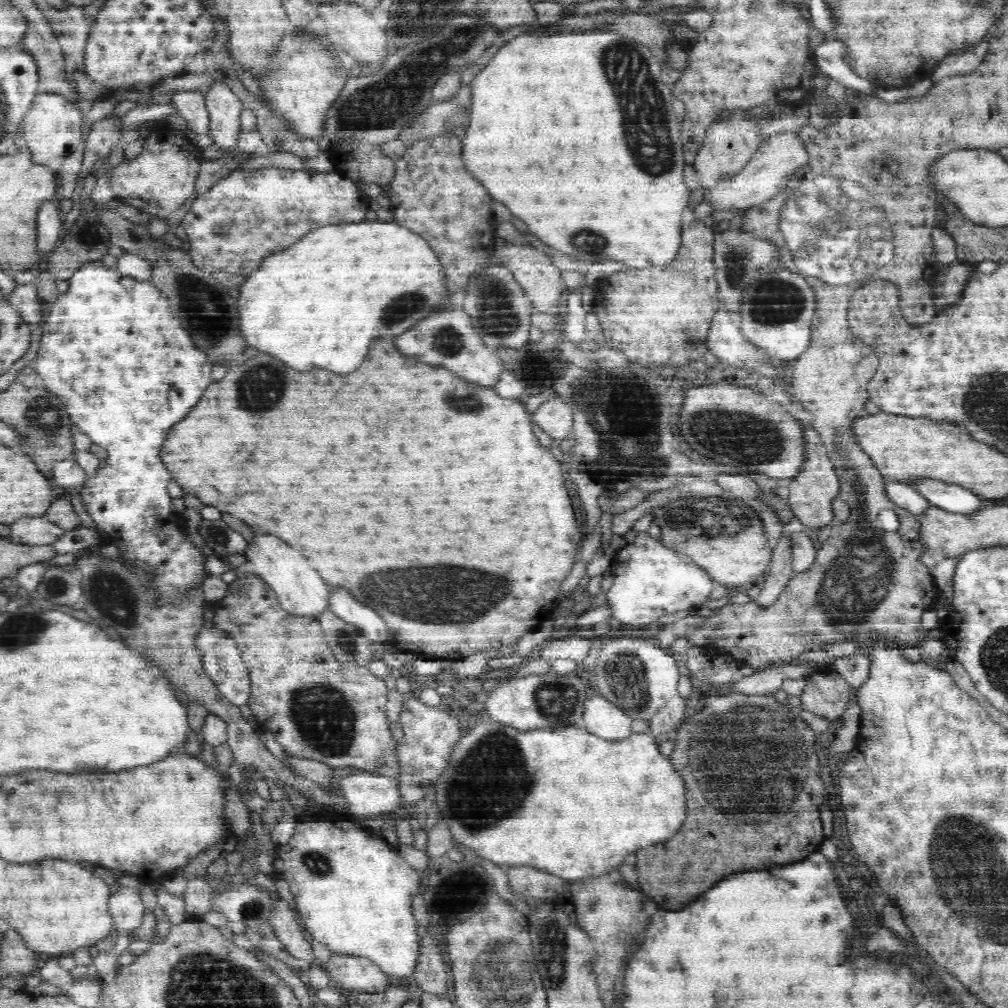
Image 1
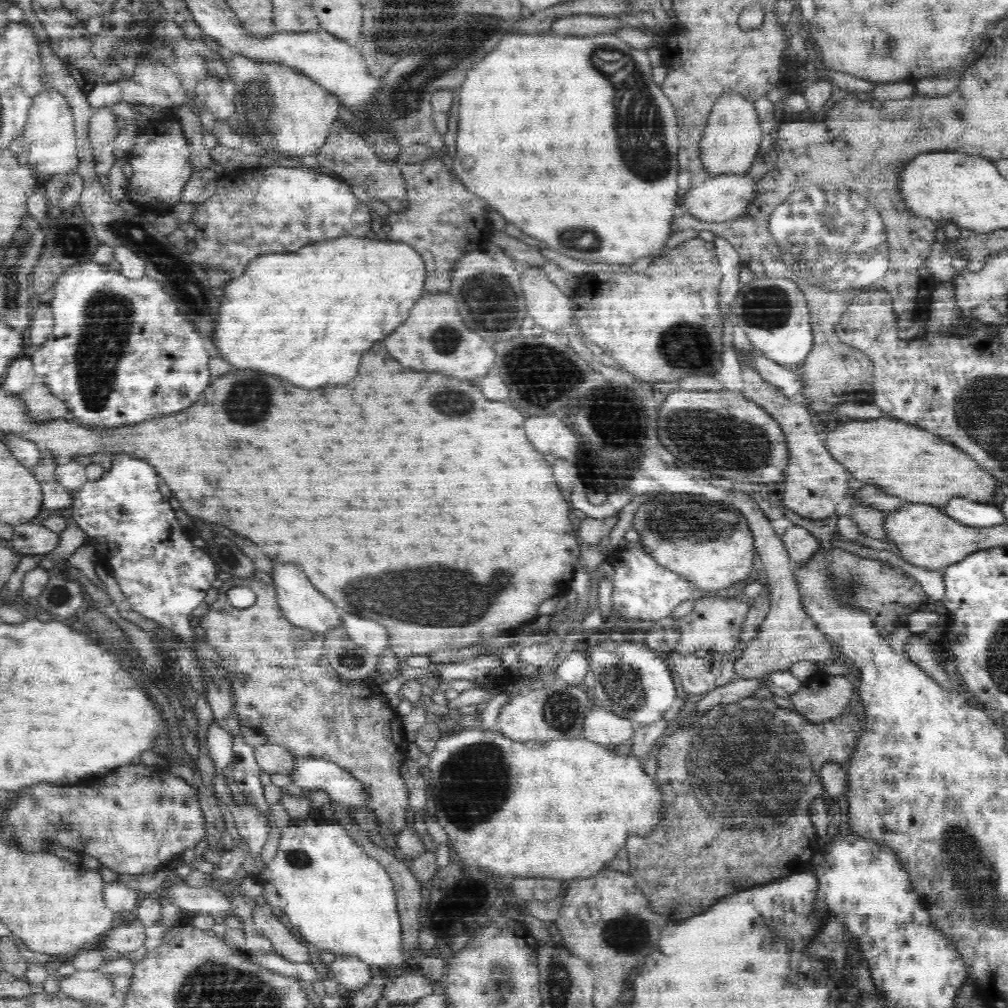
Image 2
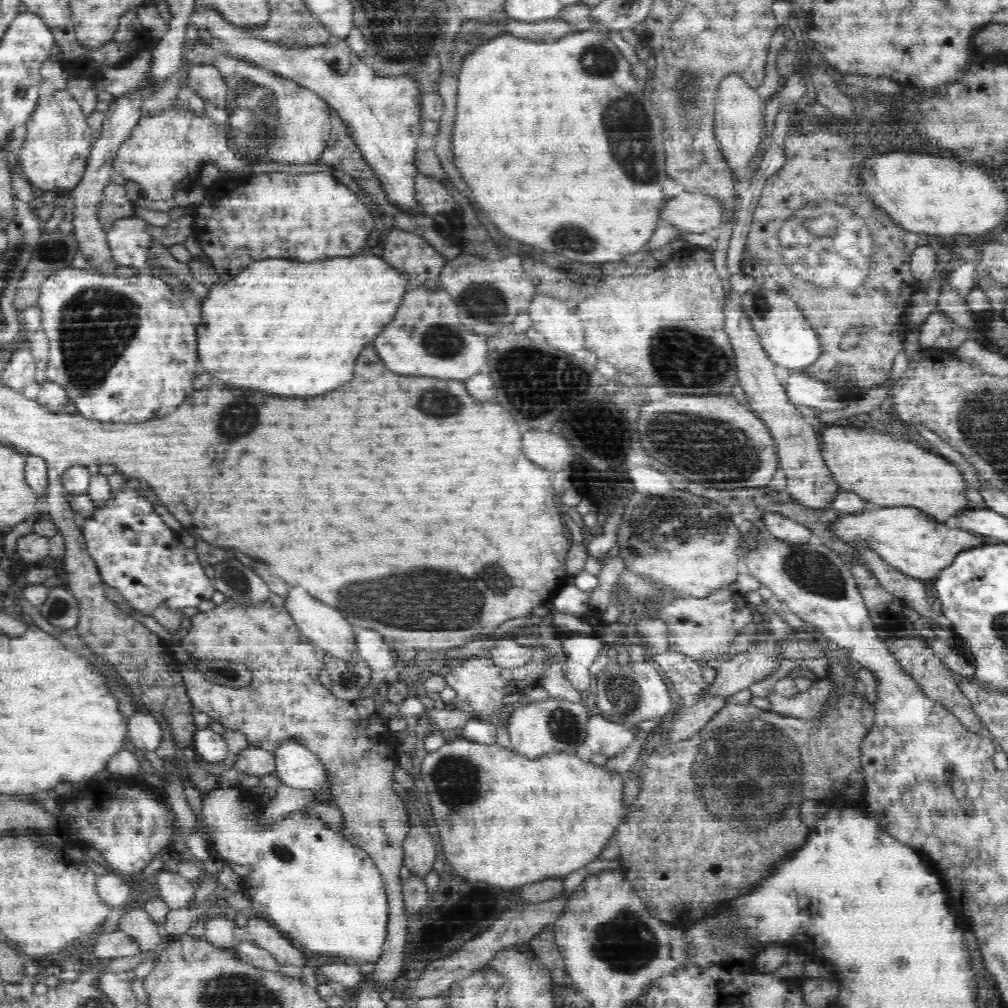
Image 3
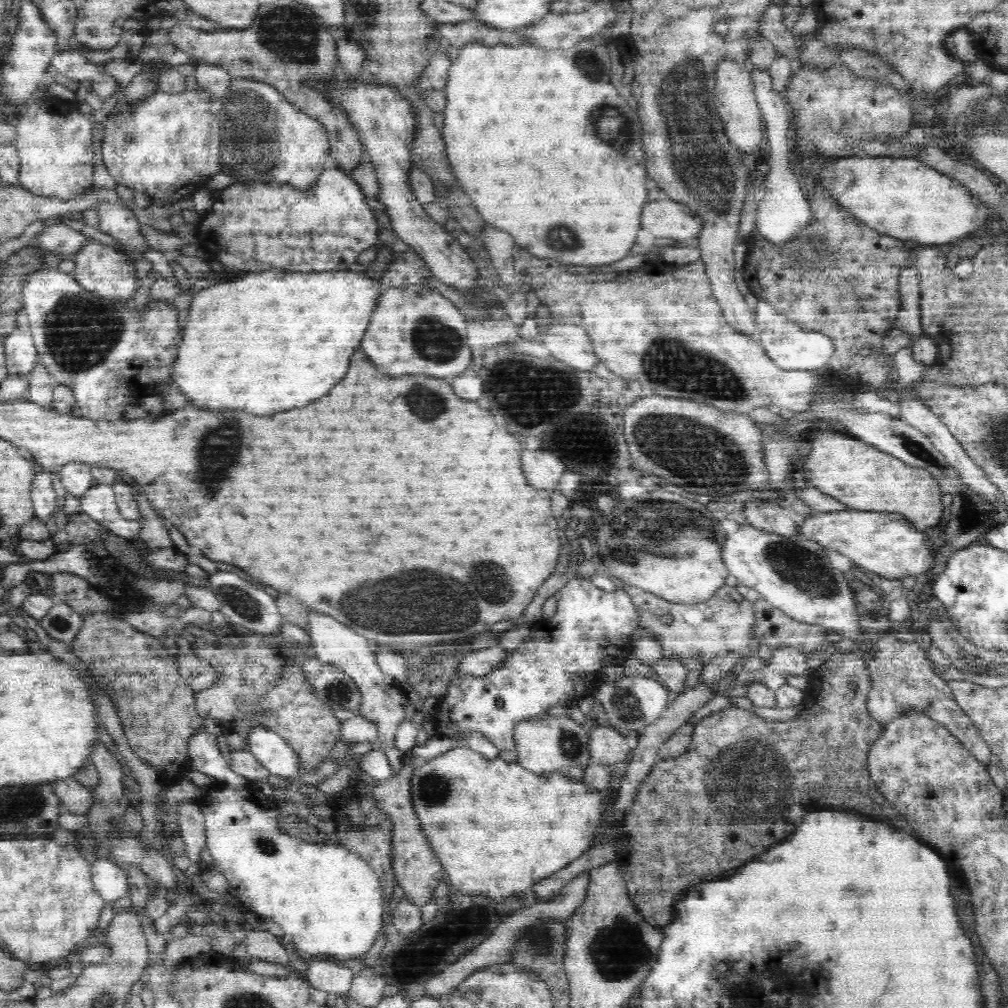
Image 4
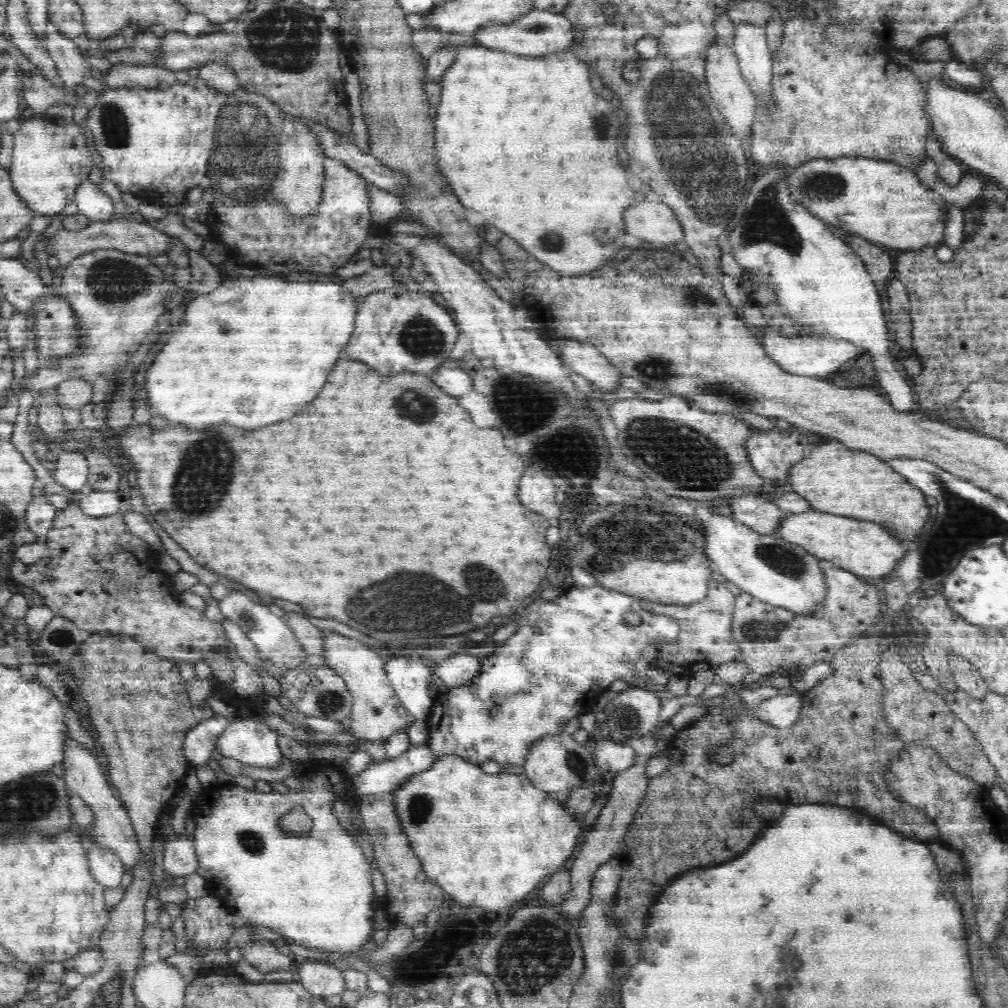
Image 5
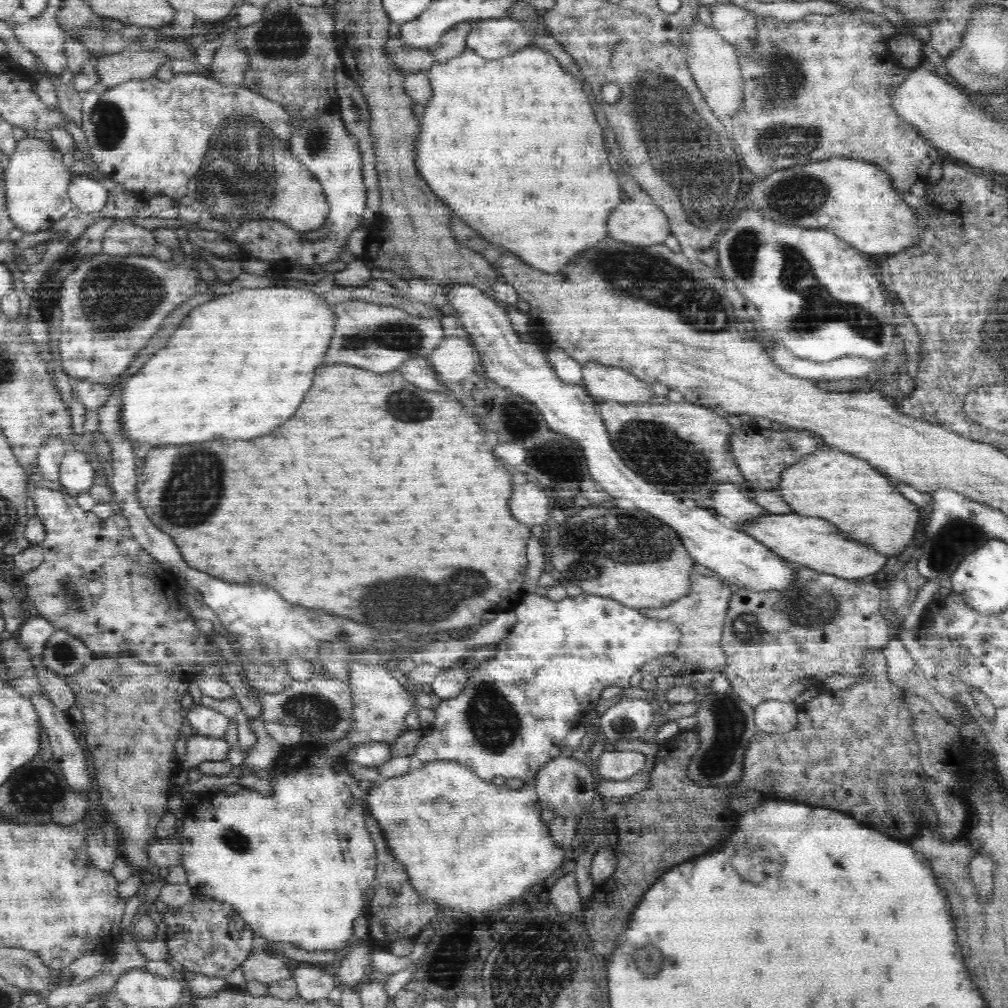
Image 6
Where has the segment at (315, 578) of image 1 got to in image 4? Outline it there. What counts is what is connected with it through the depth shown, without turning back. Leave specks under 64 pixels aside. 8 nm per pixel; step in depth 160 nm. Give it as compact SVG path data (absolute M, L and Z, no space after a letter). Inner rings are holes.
M309 610L307 628L313 648L316 649L316 658L324 665L335 664L357 684L362 697L358 706L359 716L376 724L379 732L377 746L395 747L398 726L407 720L406 703L409 698L398 681L394 682L393 678L380 670L374 651L366 642L367 638L362 638L362 634L352 630L345 623L340 623L332 616L320 614L314 610Z

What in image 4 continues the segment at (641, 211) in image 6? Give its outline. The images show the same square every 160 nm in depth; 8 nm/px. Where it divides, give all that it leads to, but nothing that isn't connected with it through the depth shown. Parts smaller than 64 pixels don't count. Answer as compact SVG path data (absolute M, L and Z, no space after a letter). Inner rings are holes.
M662 198L644 206L642 227L656 238L670 238L683 243L704 230L706 221L696 215L687 203Z

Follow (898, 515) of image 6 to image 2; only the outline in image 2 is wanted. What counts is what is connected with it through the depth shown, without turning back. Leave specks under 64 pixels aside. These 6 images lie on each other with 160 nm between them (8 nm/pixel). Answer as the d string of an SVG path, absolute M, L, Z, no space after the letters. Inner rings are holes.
M890 417L876 419L854 419L845 422L839 428L823 436L827 451L850 472L850 477L859 485L873 485L880 487L890 496L898 496L910 503L922 503L930 506L946 506L950 498L961 496L974 502L992 500L992 494L996 492L997 476L985 470L982 463L978 463L970 454L956 448L950 440L944 439L926 428L916 428L908 424L902 424L902 420Z

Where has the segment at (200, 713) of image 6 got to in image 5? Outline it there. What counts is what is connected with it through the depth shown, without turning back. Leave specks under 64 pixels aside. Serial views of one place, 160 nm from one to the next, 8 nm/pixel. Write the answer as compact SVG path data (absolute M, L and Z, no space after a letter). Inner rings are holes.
M214 715L206 721L199 721L185 738L184 754L190 766L198 768L212 764L212 753L215 750L215 740L228 726L226 718Z

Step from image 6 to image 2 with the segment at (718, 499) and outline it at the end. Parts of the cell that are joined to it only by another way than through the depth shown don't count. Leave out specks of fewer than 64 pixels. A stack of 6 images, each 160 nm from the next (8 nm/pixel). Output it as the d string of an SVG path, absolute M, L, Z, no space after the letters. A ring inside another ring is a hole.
M798 523L788 527L781 539L795 565L807 563L807 560L819 550L821 545L808 528Z

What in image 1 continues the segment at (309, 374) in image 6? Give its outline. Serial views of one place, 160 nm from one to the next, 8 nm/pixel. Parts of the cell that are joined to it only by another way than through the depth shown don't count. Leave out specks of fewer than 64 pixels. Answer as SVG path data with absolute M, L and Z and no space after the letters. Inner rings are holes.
M356 222L356 224L334 224L334 226L322 226L314 232L306 234L300 242L296 242L292 248L282 250L280 254L272 254L272 258L266 258L259 268L240 285L237 298L240 328L238 333L244 338L246 346L260 350L262 354L276 354L280 362L288 362L288 366L296 366L296 370L304 370L304 366L324 366L324 370L336 370L336 374L350 374L352 370L362 364L364 356L368 354L368 346L378 336L398 336L406 332L408 328L428 318L434 313L451 312L458 303L461 303L463 291L448 287L451 284L451 274L447 274L442 261L435 253L433 247L422 237L416 234L410 227L392 222Z

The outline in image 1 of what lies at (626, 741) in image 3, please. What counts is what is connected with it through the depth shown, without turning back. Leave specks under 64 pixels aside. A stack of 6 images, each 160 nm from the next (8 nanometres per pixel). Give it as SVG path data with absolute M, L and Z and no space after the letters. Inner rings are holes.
M602 694L589 695L584 704L583 716L581 724L600 738L617 740L628 738L632 734L630 724L633 719Z

